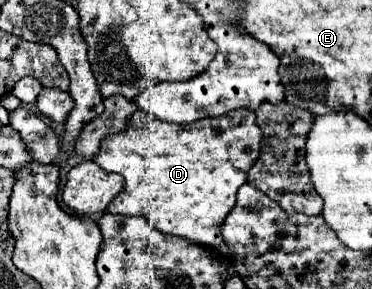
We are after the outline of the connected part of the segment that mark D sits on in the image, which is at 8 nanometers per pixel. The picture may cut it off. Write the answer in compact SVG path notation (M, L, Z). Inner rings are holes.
M137 108L131 114L125 130L103 138L99 152L93 156L93 162L97 162L103 170L117 172L125 178L123 192L119 192L119 198L109 204L107 212L121 216L143 216L151 226L165 234L183 236L193 242L213 246L225 254L227 248L219 226L235 206L237 190L247 182L247 172L259 156L261 136L263 132L259 132L255 114L251 110L235 110L221 118L199 120L193 124L169 124L147 110Z

